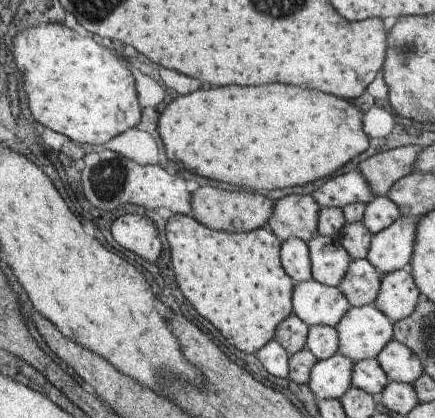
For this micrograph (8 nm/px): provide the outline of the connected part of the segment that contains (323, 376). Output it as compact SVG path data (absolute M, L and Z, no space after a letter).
M339 351L327 359L315 361L307 387L317 401L340 398L352 387L355 362Z

